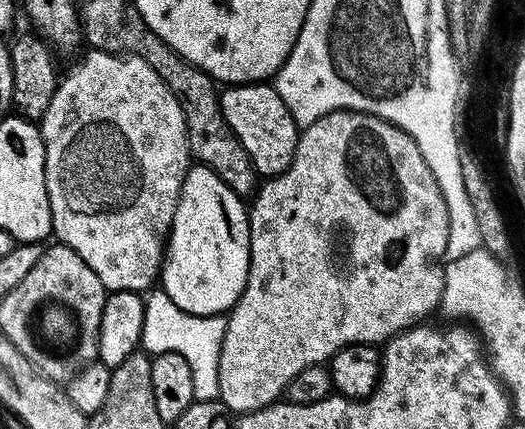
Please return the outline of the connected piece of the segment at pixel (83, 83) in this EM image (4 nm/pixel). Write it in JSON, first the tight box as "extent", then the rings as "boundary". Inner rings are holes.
{"extent":[40,51,192,190],"boundary":[[[87,51],[87,56],[71,70],[65,73],[59,83],[56,94],[52,94],[52,103],[48,105],[48,114],[40,122],[42,141],[46,147],[46,161],[44,162],[44,182],[51,190],[61,190],[62,176],[58,174],[62,150],[76,150],[78,140],[92,130],[94,126],[102,124],[108,128],[116,128],[128,140],[128,150],[138,166],[144,170],[144,176],[138,176],[138,190],[142,188],[182,188],[186,172],[192,166],[190,154],[190,137],[188,135],[188,121],[182,113],[180,102],[172,94],[168,80],[160,78],[144,58],[137,54],[119,54],[117,52]]]}

